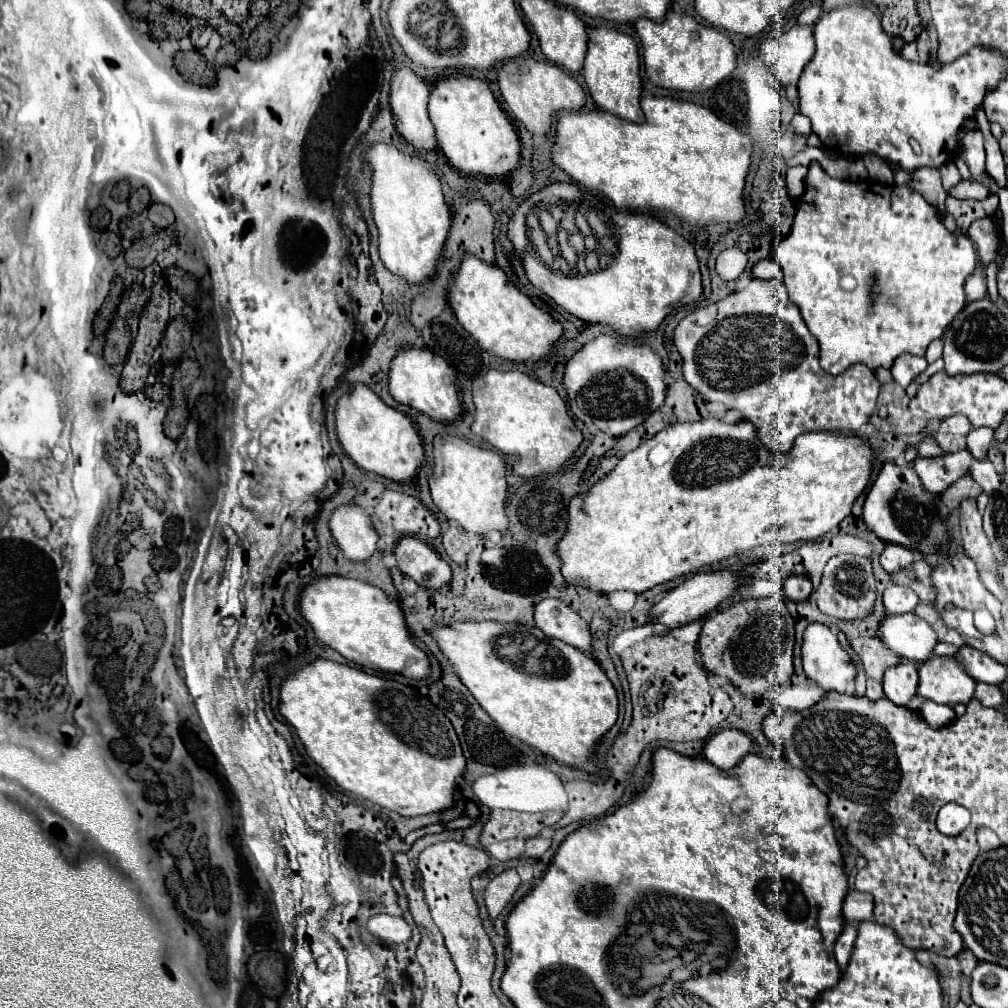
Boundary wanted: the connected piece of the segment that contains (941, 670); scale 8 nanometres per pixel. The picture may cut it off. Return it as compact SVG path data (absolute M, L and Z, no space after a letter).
M933 657L919 667L917 695L935 703L955 705L973 697L975 679L971 679L953 657Z

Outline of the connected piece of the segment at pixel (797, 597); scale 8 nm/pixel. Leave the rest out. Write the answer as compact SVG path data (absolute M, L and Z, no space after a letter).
M793 575L785 581L785 597L793 603L799 603L799 601L807 601L813 593L813 585L809 579L805 579L803 575Z

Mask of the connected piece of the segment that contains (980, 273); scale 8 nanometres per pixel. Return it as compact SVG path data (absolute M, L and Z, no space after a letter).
M977 267L975 273L973 273L973 275L969 277L969 281L967 281L967 303L985 297L985 293L987 293L985 271L983 271L983 267Z

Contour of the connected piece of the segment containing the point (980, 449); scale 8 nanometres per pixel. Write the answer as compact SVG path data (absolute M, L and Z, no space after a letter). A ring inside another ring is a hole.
M981 427L981 429L971 429L969 433L967 433L967 449L971 451L971 455L975 455L975 459L985 459L985 455L987 455L987 449L989 449L989 445L991 445L991 441L993 441L993 431L989 431L989 429L985 429L985 427Z

